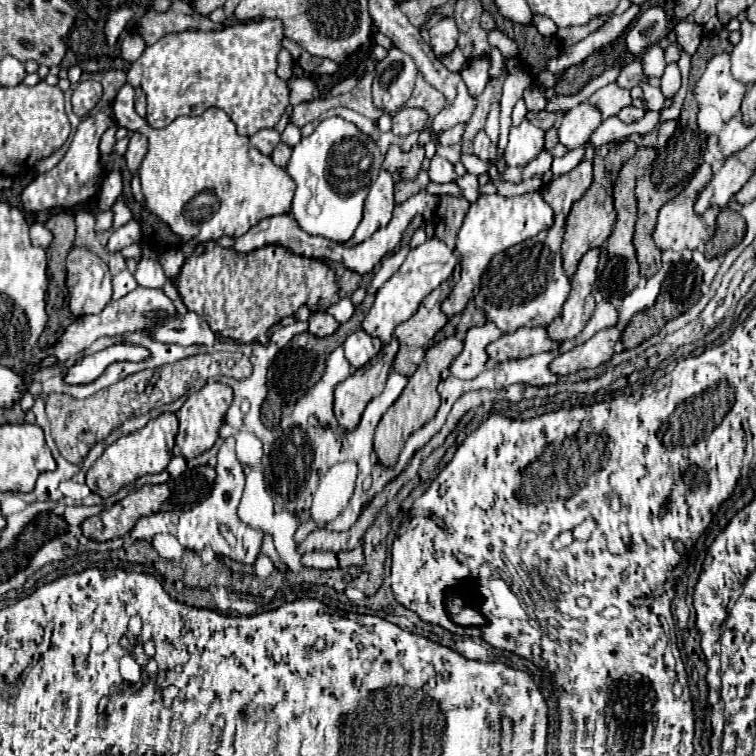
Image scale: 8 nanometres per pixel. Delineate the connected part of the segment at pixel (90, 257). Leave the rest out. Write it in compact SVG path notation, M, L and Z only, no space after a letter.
M73 248L67 256L67 288L69 308L79 318L99 314L111 300L111 274L87 248Z

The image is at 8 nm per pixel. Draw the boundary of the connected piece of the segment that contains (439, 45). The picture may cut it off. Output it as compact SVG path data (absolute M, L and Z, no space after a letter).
M441 18L433 28L429 28L429 44L435 52L437 58L443 58L447 54L453 52L453 48L457 46L457 26L455 26L455 20L453 18Z

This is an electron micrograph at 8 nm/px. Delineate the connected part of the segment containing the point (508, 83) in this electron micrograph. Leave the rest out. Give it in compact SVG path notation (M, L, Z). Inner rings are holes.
M517 72L509 74L503 84L503 94L501 94L501 136L497 142L497 156L503 156L505 146L507 146L507 136L511 128L511 110L515 102L523 96L523 90L533 84L533 78L529 74Z

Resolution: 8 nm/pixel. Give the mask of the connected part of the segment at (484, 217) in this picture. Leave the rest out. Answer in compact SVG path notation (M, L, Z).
M539 192L513 196L513 198L503 198L497 194L479 196L479 200L469 206L469 212L465 214L463 226L457 236L457 252L461 256L461 280L457 282L457 286L453 288L449 298L441 304L441 310L449 318L463 312L469 298L473 296L475 284L479 282L479 278L485 272L491 258L527 238L537 236L541 230L547 230L551 226L551 222L553 222L553 210Z

